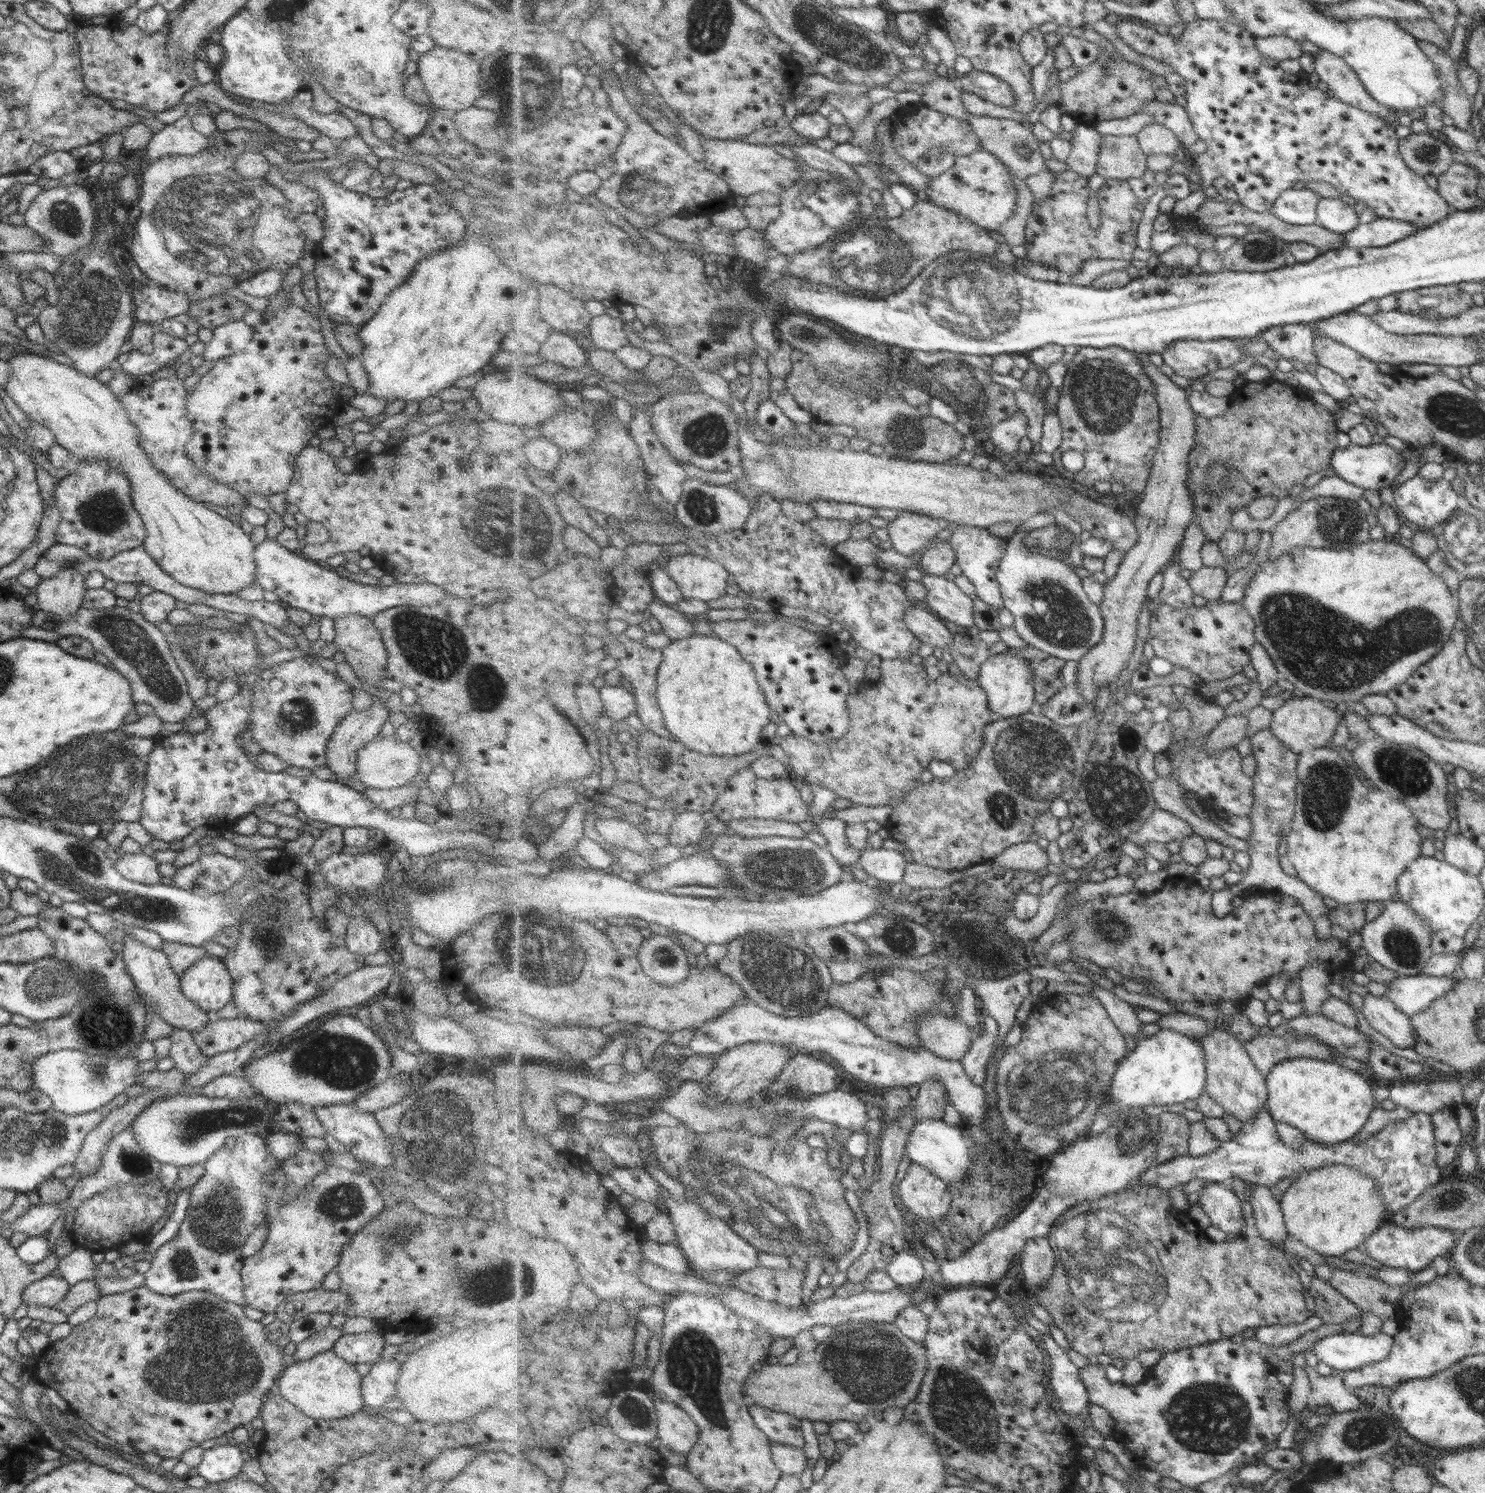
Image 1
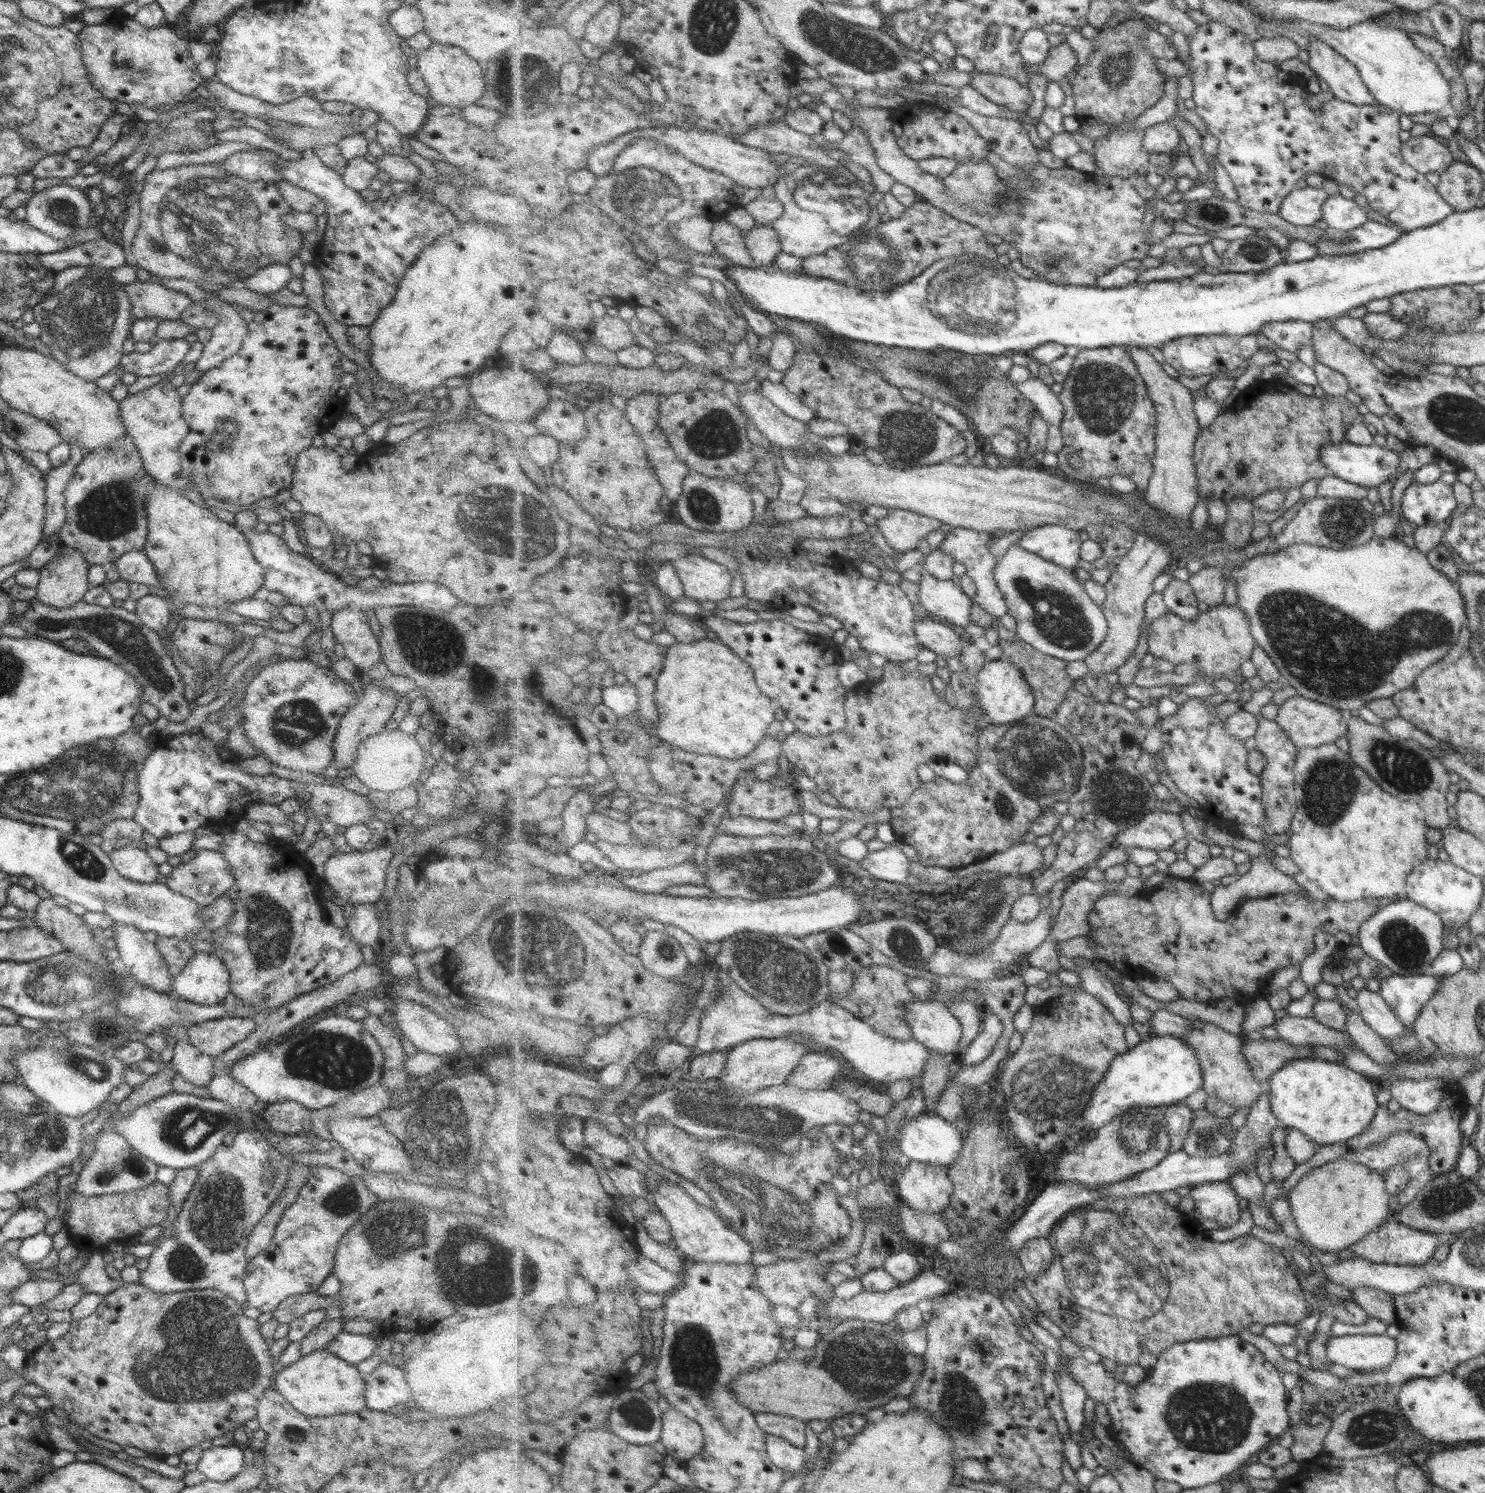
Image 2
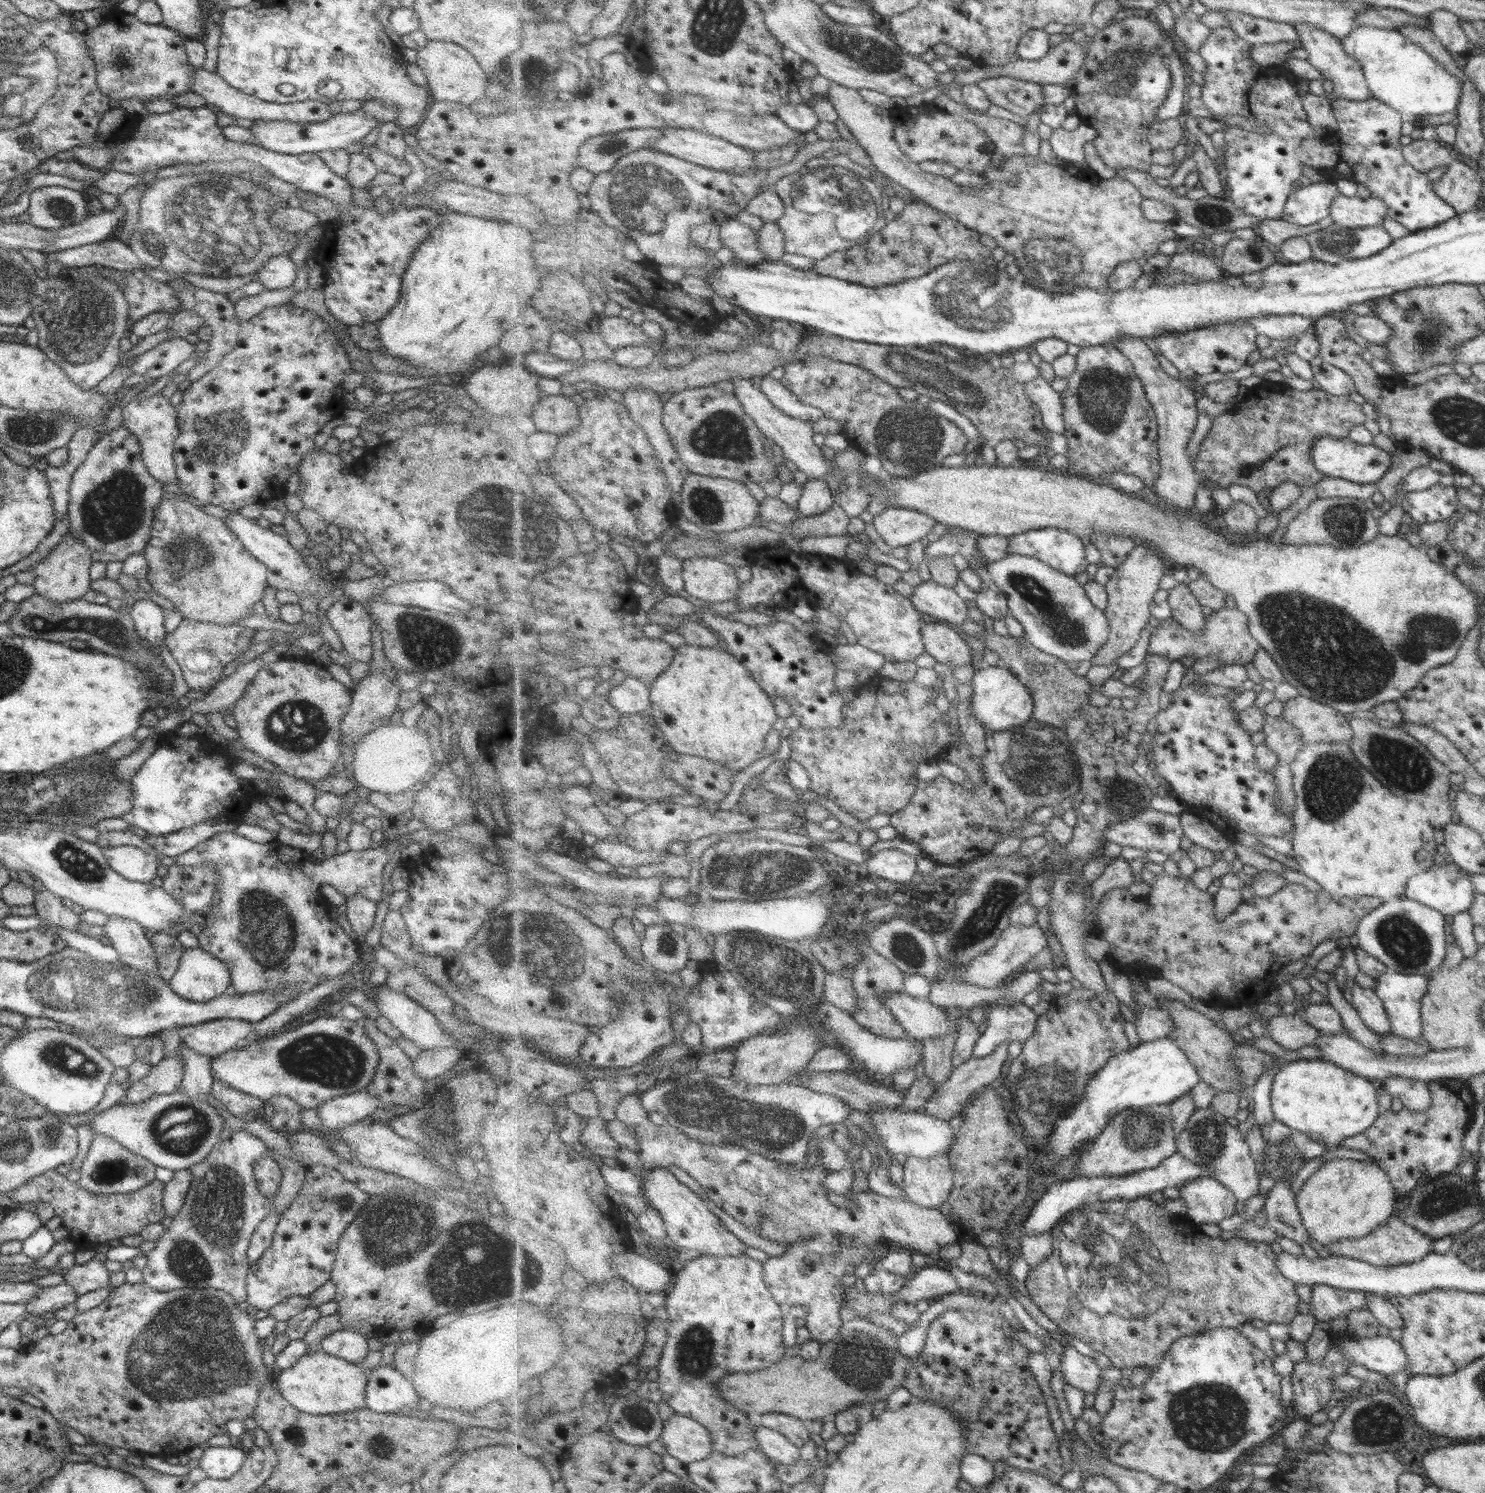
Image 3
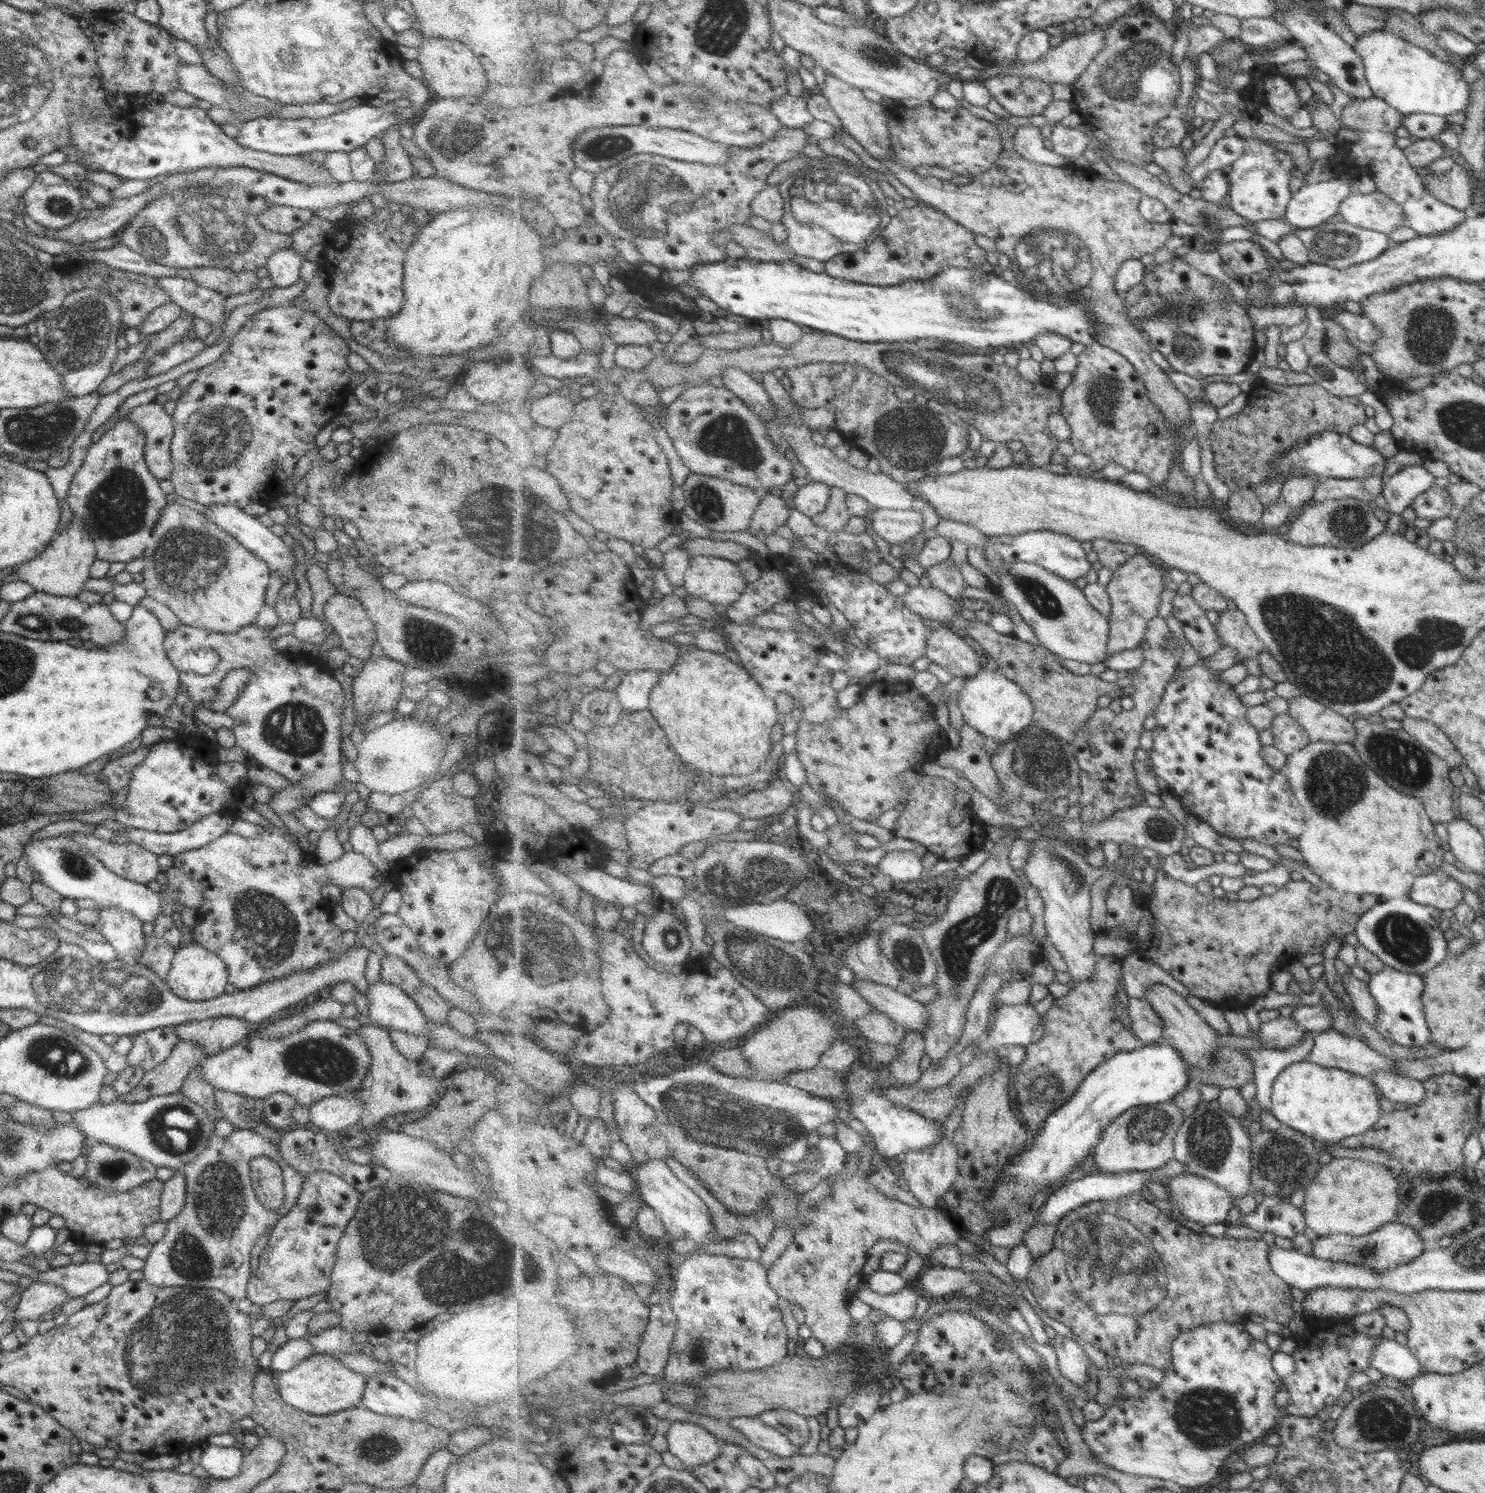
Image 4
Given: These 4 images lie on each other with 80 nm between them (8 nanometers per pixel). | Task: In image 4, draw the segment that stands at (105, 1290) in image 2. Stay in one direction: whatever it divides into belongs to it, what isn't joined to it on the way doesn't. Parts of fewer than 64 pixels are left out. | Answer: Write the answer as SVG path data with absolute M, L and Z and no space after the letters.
M86 1261L81 1264L66 1264L62 1268L50 1269L36 1274L36 1280L42 1283L54 1283L62 1286L69 1298L80 1298L92 1290L108 1283L109 1273L105 1264Z

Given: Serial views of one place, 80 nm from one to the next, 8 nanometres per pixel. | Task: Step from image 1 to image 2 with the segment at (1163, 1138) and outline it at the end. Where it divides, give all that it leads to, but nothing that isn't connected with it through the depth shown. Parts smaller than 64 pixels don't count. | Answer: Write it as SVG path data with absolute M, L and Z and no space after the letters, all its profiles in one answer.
M1185 1102L1169 1105L1165 1109L1168 1119L1168 1132L1171 1135L1170 1153L1181 1151L1186 1146L1186 1138L1190 1135L1194 1124L1194 1111Z

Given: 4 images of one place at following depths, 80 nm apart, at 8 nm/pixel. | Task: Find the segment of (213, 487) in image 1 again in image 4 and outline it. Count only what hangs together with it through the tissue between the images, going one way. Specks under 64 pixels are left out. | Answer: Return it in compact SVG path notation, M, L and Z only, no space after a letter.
M156 401L134 407L126 415L147 436L145 461L150 472L158 480L166 480L172 474L171 440L173 439L173 417L168 415Z

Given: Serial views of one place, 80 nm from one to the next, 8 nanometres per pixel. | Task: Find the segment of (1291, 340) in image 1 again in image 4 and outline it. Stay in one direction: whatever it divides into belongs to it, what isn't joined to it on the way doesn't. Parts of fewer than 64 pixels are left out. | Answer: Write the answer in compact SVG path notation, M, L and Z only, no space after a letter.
M1296 303L1287 305L1270 305L1269 309L1256 308L1252 305L1248 308L1252 322L1255 323L1257 330L1266 330L1268 326L1280 326L1281 330L1288 330L1291 326L1302 324L1307 317L1304 308Z

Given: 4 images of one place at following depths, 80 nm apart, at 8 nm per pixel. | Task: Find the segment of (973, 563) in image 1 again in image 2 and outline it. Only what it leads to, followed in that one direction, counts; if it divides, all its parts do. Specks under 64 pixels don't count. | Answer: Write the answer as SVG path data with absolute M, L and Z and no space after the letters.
M953 527L938 549L946 551L966 566L966 574L973 579L977 586L977 595L973 596L973 601L984 606L988 612L1003 617L1009 613L1009 604L996 579L996 570L1000 564L1000 559L990 552L989 546L993 540L994 536L988 532Z

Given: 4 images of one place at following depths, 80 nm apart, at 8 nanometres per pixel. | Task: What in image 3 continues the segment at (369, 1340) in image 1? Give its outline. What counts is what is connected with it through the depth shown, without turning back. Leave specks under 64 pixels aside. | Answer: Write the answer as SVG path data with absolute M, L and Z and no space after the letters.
M342 1328L320 1340L318 1348L349 1363L362 1364L373 1345L360 1336L359 1332Z

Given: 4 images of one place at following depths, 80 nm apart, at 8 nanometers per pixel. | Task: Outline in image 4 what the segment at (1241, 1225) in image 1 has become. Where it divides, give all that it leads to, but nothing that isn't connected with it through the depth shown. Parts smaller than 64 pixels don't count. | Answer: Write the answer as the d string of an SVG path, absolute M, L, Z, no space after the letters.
M1182 1173L1164 1184L1175 1211L1200 1224L1224 1224L1235 1206L1235 1195L1227 1187L1194 1173Z

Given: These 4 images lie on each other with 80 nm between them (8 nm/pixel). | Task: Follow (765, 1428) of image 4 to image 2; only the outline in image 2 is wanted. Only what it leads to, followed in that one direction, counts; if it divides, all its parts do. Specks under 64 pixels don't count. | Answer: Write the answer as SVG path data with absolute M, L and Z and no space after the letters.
M767 1433L767 1449L772 1461L782 1470L792 1473L805 1473L806 1453L803 1448L794 1446L789 1440Z

